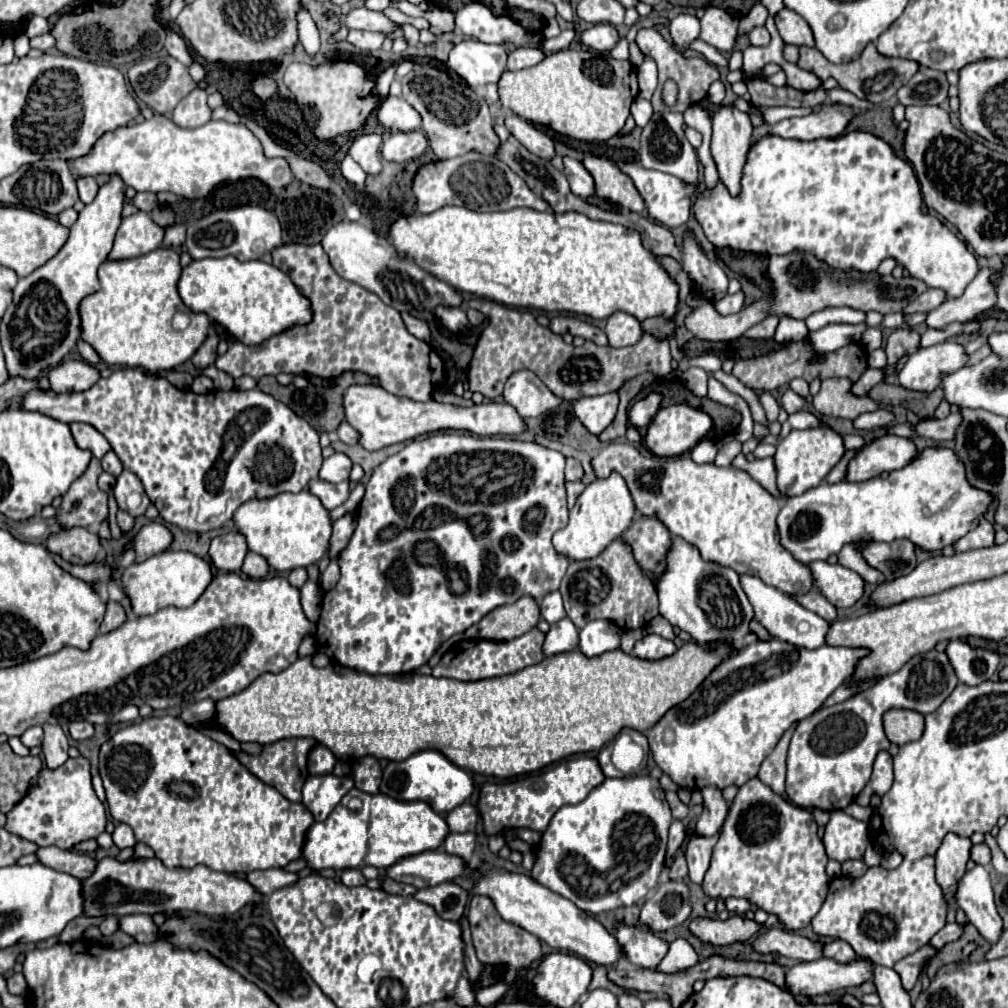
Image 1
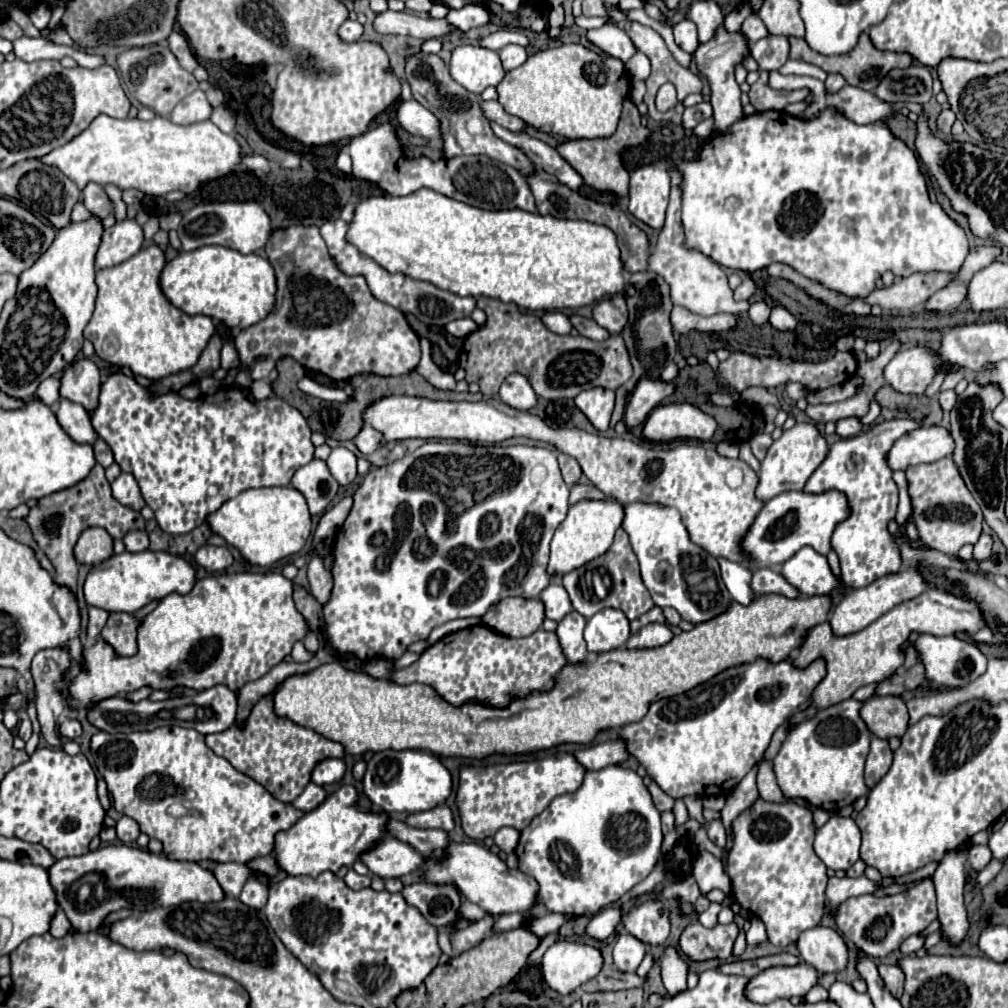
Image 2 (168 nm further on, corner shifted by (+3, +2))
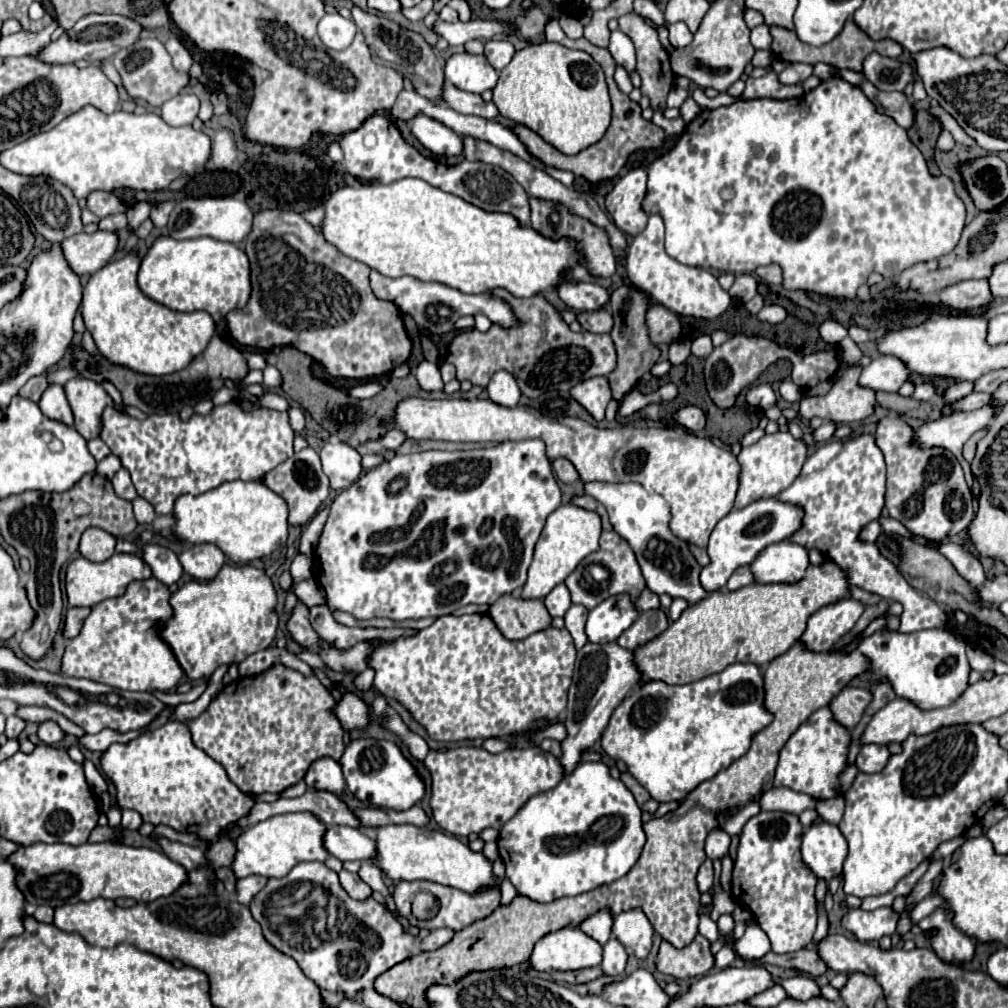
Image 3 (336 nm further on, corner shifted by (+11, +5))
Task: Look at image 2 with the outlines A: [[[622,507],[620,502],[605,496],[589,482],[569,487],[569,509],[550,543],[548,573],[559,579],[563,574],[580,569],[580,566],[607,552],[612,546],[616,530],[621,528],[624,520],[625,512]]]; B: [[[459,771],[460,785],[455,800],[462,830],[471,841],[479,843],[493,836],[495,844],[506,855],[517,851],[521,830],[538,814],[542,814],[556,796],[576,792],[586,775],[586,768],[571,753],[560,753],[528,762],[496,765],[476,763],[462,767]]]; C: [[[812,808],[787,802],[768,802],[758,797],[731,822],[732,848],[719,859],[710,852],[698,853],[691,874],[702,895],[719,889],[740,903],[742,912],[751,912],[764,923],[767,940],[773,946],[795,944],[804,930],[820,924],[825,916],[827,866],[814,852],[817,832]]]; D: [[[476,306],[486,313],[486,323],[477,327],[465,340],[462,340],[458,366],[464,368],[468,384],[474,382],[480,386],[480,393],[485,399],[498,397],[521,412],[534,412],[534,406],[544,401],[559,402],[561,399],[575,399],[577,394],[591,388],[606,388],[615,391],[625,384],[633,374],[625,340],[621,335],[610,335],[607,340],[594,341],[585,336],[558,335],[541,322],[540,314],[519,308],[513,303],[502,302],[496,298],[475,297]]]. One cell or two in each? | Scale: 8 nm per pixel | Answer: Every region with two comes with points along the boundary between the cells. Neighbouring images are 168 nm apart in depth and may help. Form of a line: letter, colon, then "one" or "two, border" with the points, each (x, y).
A: two, border (606, 497), (580, 499), (569, 505)
B: two, border (520, 831), (513, 826), (503, 826), (494, 837)
C: two, border (724, 859), (724, 870), (730, 883), (730, 895)
D: two, border (498, 396), (501, 382), (510, 373), (519, 372), (527, 379), (541, 400)

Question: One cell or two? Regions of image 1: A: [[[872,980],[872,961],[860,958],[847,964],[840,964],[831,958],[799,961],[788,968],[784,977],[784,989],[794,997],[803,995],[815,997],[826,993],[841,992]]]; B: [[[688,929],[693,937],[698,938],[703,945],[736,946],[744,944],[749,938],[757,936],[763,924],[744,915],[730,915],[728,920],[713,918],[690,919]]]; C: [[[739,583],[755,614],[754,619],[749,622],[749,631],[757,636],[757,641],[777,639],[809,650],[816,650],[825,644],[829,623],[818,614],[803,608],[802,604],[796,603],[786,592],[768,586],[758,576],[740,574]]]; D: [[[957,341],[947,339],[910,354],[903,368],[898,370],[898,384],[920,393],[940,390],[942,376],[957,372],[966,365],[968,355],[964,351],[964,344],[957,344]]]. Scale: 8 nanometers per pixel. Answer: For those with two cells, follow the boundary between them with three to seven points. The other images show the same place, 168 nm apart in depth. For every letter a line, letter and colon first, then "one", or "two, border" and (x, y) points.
A: one
B: one
C: two, border (753, 619), (756, 619), (774, 638)
D: one

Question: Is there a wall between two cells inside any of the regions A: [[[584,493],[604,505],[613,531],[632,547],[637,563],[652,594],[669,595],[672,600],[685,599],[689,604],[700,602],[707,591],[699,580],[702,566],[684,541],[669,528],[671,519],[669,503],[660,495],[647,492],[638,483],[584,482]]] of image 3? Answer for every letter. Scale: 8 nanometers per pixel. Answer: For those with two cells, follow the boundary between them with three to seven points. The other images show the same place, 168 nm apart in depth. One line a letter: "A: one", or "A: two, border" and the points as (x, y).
A: one

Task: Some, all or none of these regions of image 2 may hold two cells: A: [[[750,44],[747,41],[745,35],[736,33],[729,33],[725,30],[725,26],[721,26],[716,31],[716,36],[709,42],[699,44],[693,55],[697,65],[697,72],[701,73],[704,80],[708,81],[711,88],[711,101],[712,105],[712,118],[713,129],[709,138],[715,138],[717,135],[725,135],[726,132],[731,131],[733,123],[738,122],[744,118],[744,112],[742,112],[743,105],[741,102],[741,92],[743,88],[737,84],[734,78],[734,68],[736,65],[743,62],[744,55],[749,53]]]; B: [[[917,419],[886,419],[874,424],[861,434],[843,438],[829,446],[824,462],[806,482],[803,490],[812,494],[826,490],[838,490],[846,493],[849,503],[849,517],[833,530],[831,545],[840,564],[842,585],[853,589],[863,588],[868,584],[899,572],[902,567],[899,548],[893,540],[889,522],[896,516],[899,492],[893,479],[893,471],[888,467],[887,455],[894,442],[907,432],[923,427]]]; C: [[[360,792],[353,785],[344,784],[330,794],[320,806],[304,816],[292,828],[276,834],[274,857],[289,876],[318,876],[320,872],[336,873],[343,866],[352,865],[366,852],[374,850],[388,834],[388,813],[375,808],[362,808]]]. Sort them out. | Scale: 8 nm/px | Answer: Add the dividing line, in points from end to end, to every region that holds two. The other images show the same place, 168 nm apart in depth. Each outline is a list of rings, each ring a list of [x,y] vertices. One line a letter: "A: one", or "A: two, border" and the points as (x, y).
A: one
B: one
C: one

